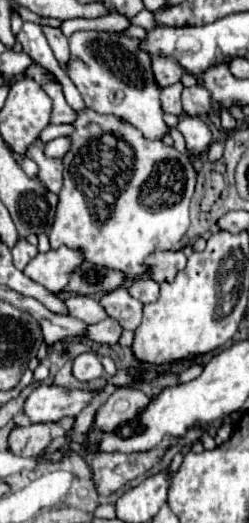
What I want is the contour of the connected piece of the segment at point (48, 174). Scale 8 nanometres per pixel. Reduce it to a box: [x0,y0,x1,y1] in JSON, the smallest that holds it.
[27,140,63,192]

